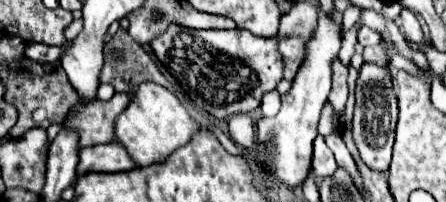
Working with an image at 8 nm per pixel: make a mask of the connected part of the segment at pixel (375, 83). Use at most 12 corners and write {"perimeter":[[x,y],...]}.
{"perimeter":[[364,63],[352,135],[362,161],[388,171],[396,119],[392,79]]}

